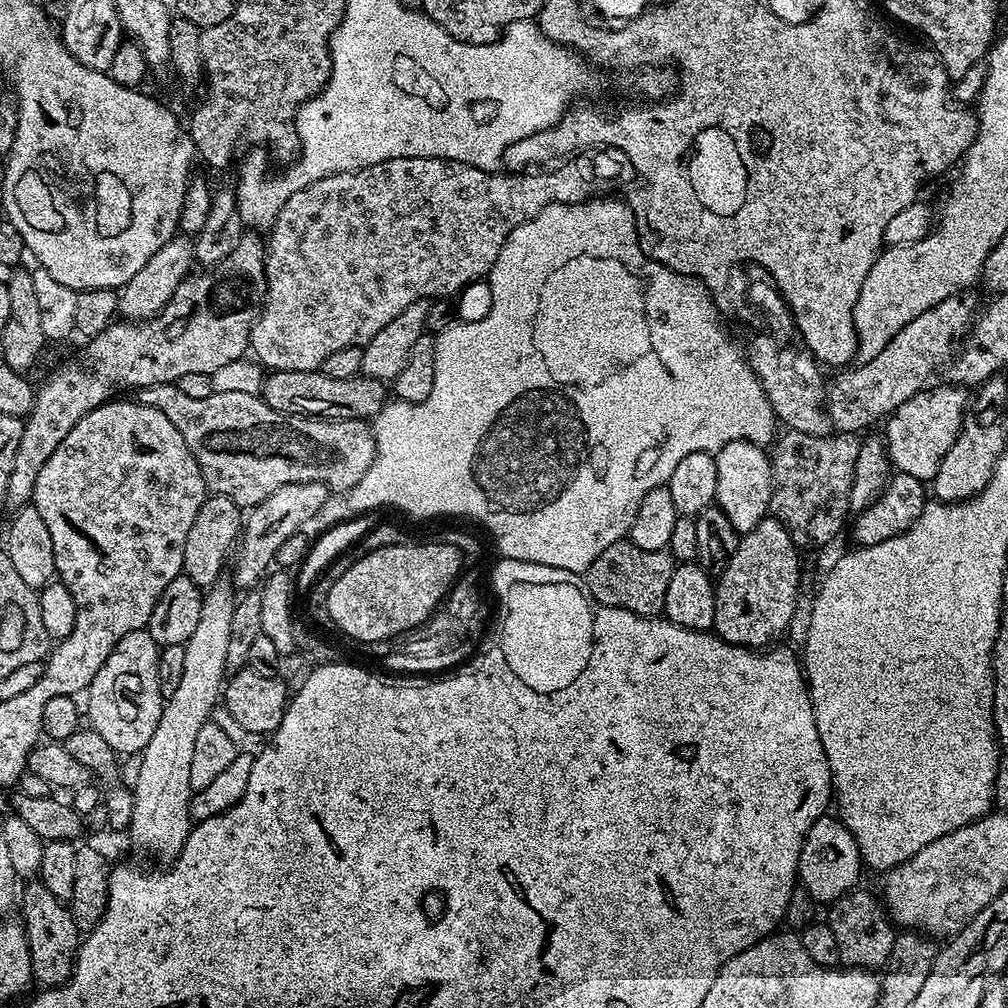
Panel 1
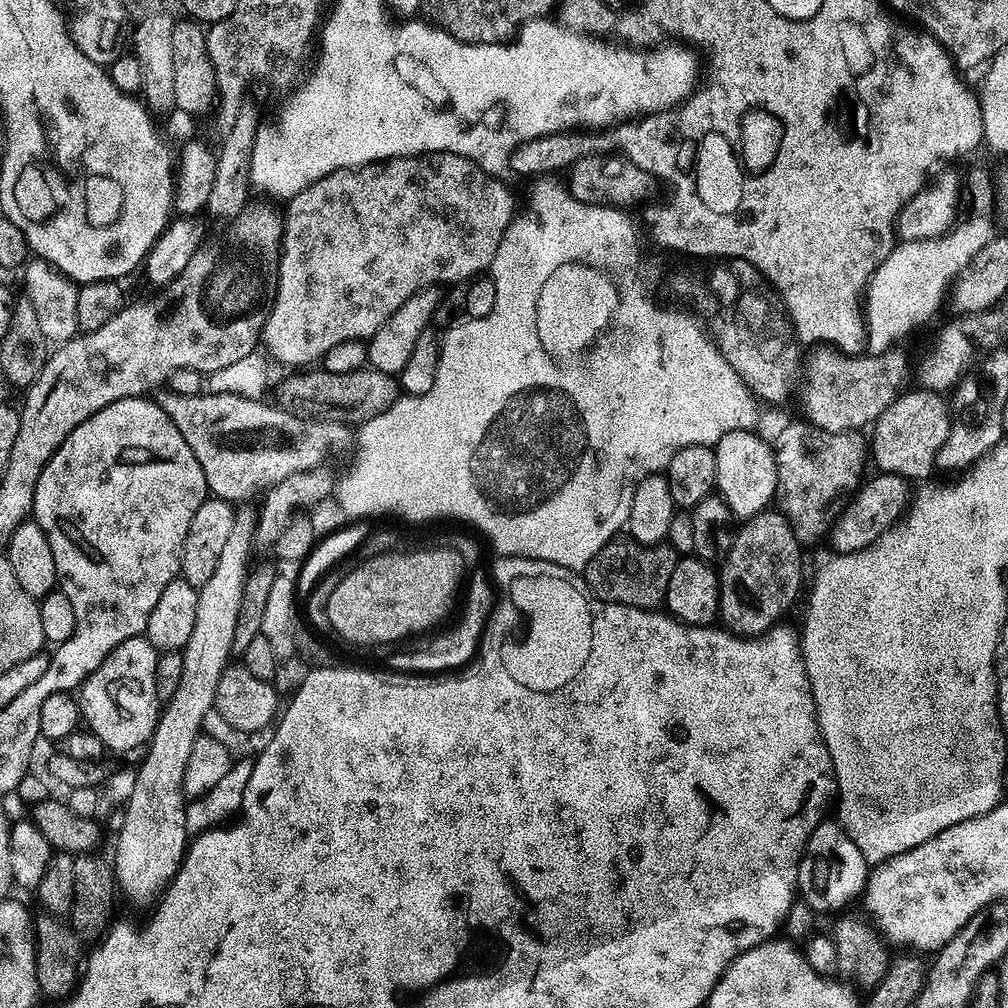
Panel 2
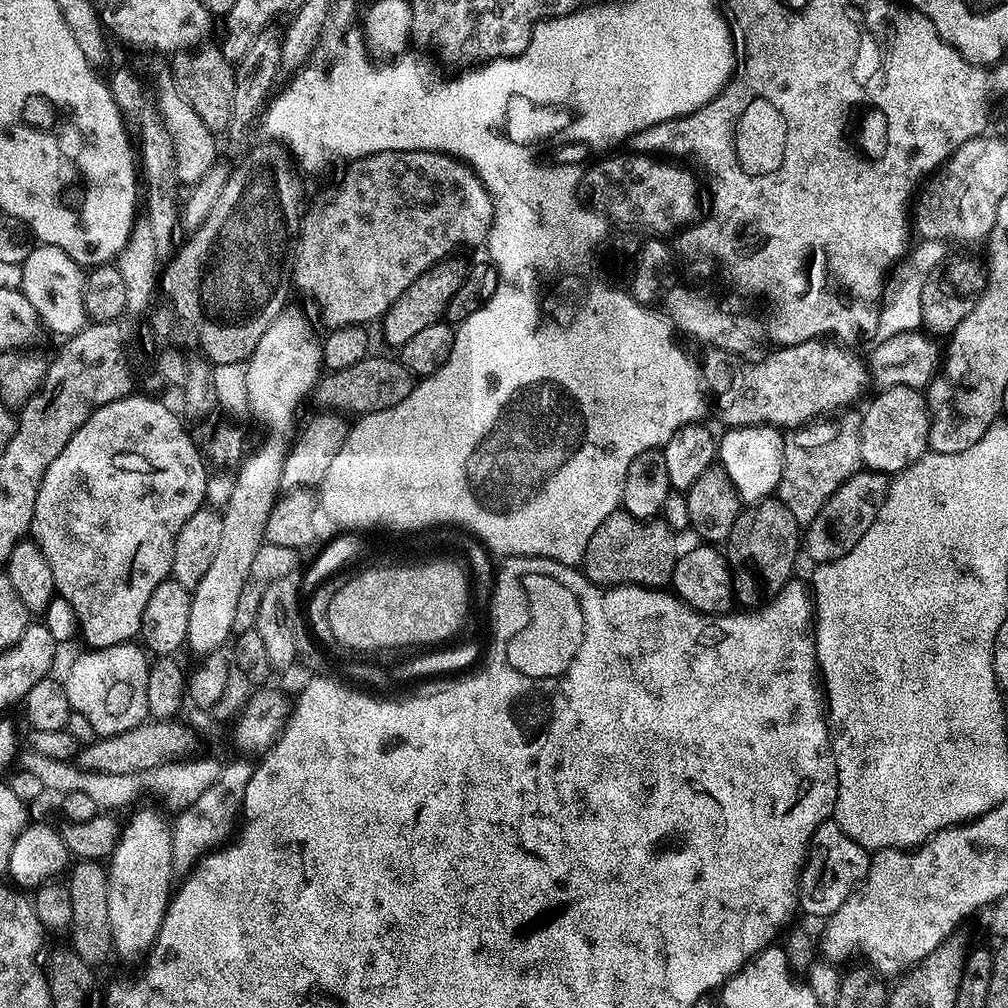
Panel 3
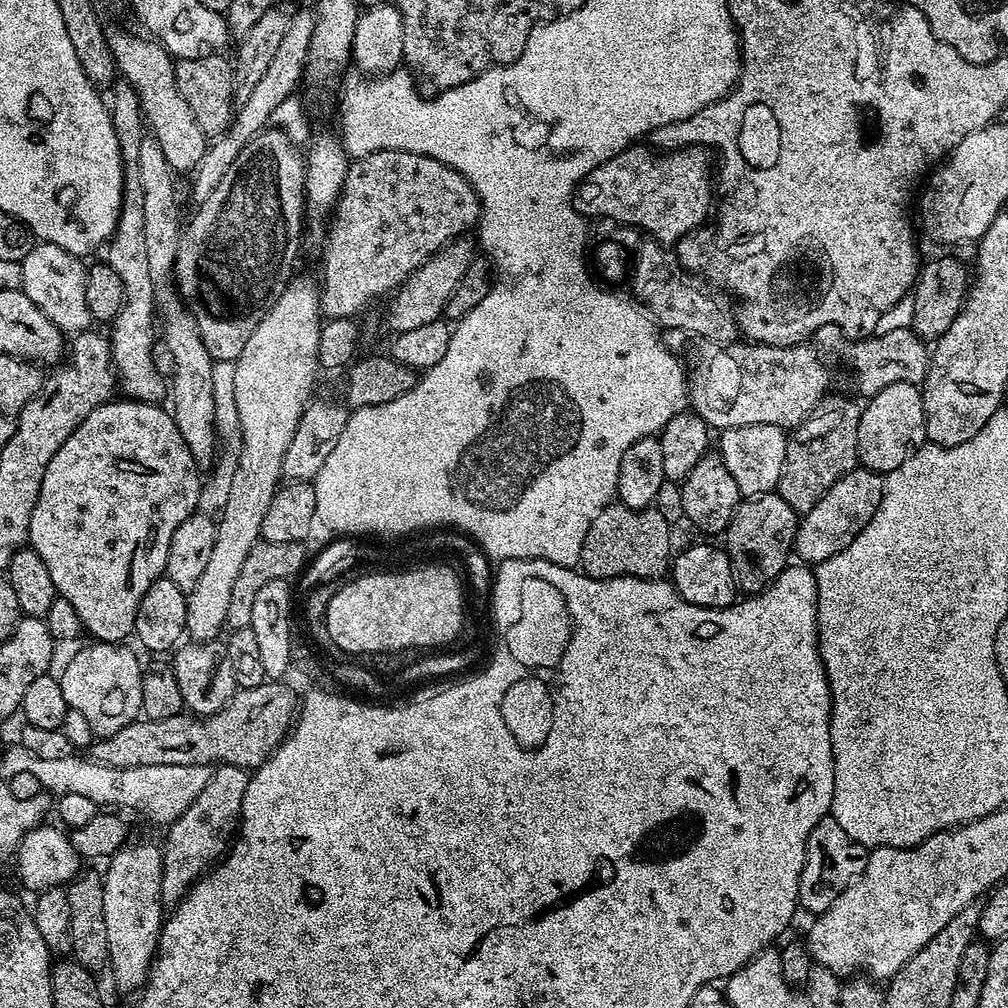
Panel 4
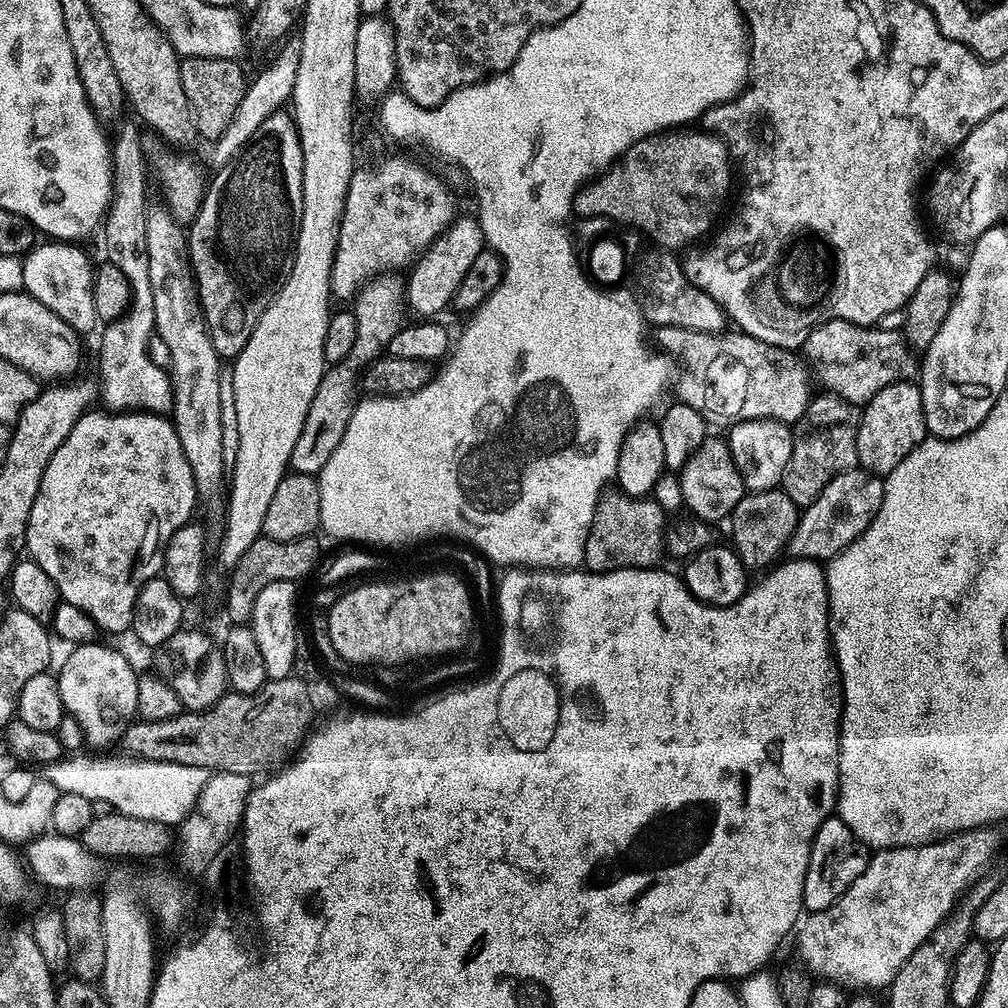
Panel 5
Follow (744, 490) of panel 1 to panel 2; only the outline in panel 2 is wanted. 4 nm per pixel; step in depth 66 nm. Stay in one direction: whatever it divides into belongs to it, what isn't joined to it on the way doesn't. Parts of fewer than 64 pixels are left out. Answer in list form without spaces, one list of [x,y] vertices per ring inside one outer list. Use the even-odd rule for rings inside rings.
[[[735,428],[730,434],[714,445],[716,453],[716,488],[719,495],[730,506],[733,517],[747,518],[765,511],[777,495],[776,454],[771,443],[768,444],[755,431]]]

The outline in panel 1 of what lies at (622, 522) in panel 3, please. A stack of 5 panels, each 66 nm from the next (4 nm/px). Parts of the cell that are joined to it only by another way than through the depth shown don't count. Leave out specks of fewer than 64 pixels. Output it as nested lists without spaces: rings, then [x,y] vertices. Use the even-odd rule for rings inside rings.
[[[625,538],[606,546],[598,558],[583,573],[582,583],[600,604],[630,610],[639,616],[659,617],[664,611],[666,586],[674,574],[677,561],[667,550],[642,550]]]

